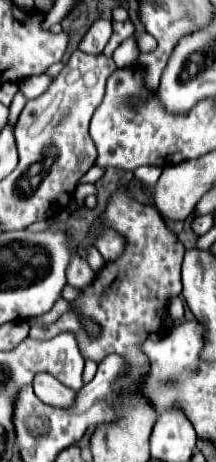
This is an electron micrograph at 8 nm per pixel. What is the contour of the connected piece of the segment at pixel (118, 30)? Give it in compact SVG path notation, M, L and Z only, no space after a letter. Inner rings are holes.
M113 21L113 37L111 37L111 41L107 43L103 55L105 55L105 57L111 57L113 51L115 51L127 37L133 35L133 31L135 31L135 27L133 27L131 21L125 21L125 23L115 23L115 21Z

